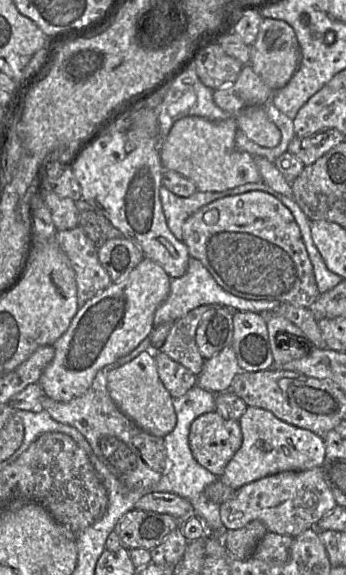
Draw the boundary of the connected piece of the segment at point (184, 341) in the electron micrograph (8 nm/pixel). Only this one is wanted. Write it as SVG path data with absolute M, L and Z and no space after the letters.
M203 305L191 310L181 319L172 324L164 344L159 349L159 351L165 353L172 360L187 368L195 376L198 376L200 374L205 361L196 345L196 330L204 315L212 307L224 307L224 306Z

